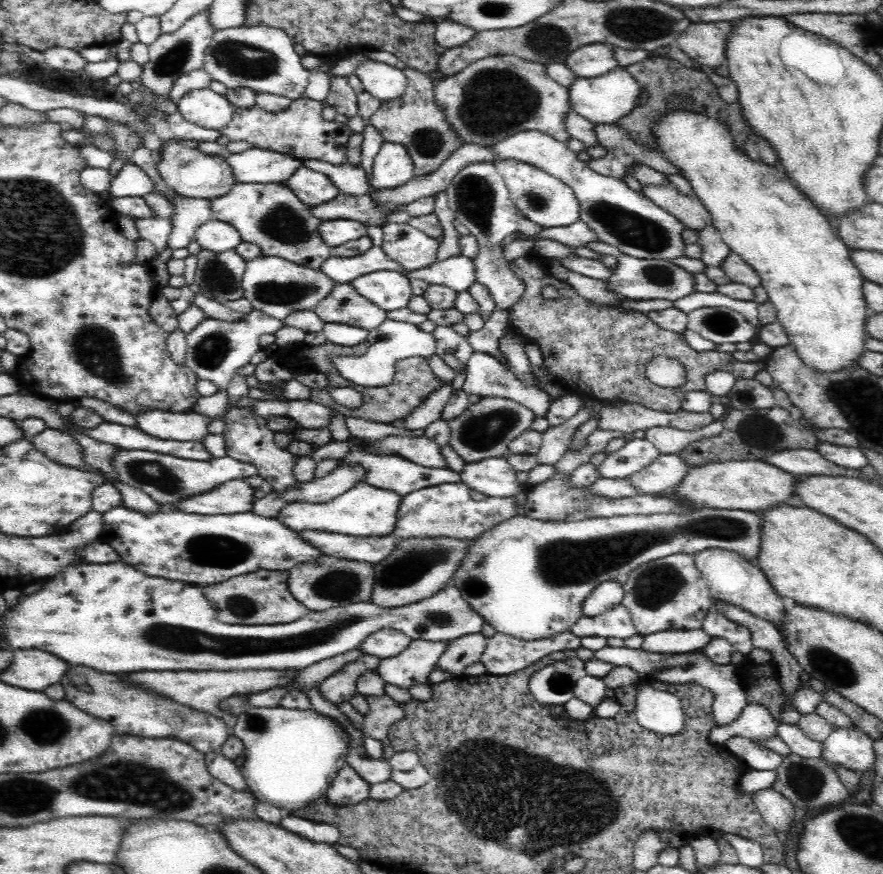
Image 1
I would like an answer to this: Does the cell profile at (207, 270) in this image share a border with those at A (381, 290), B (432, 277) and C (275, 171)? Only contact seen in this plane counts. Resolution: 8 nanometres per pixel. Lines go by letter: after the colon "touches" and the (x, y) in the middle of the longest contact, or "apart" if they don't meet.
A: apart
B: apart
C: apart

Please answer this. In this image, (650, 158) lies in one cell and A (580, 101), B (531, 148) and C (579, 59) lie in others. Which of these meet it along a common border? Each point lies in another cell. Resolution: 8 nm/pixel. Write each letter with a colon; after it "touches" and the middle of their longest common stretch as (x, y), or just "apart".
A: touches (602, 123)
B: touches (601, 174)
C: apart

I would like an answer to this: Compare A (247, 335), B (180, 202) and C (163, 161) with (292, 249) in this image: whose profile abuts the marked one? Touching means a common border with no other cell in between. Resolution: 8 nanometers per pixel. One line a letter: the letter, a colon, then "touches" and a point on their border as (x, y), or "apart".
A: apart
B: touches (209, 209)
C: touches (223, 193)

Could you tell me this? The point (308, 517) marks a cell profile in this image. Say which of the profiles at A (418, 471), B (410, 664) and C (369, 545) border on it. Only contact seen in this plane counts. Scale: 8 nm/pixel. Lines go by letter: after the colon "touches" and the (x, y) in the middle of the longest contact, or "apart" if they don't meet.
A: touches (381, 488)
B: apart
C: touches (343, 534)

